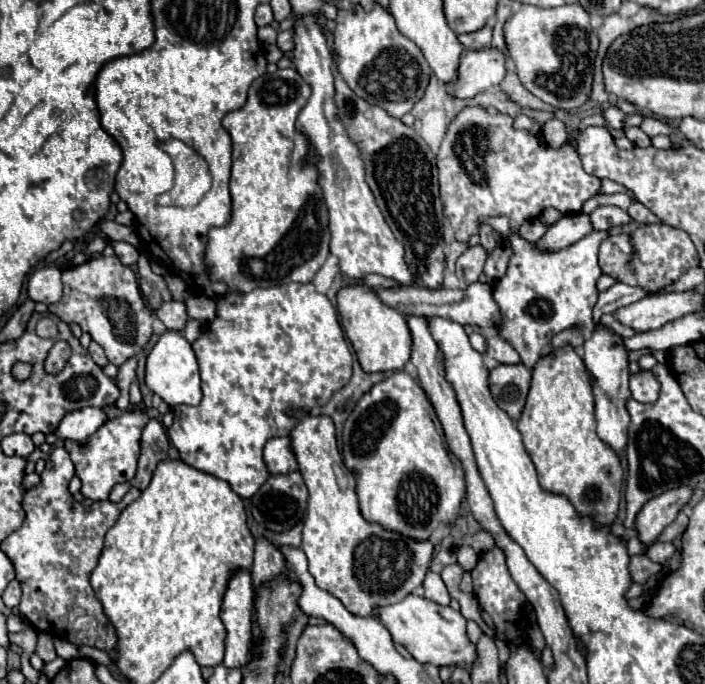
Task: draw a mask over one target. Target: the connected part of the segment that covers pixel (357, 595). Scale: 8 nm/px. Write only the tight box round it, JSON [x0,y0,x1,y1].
[288,410,434,616]

